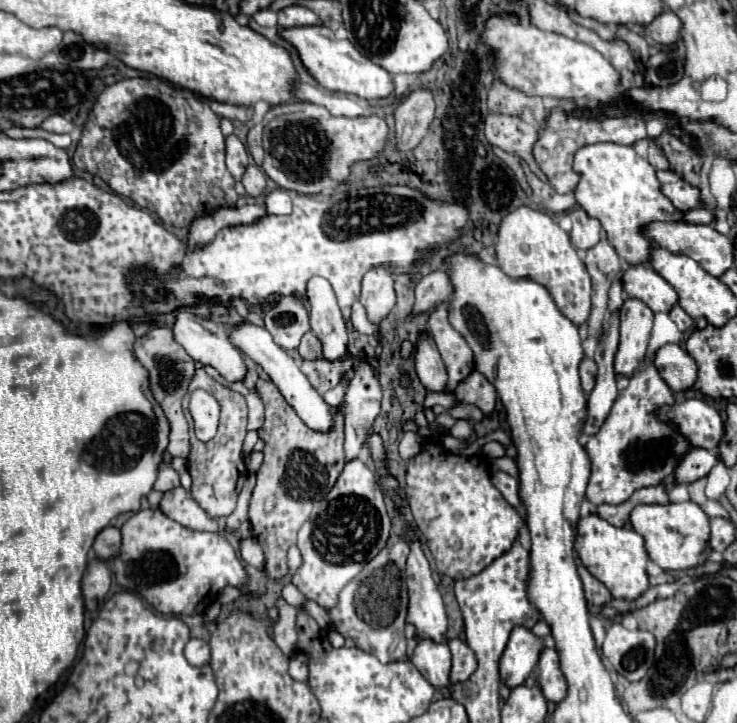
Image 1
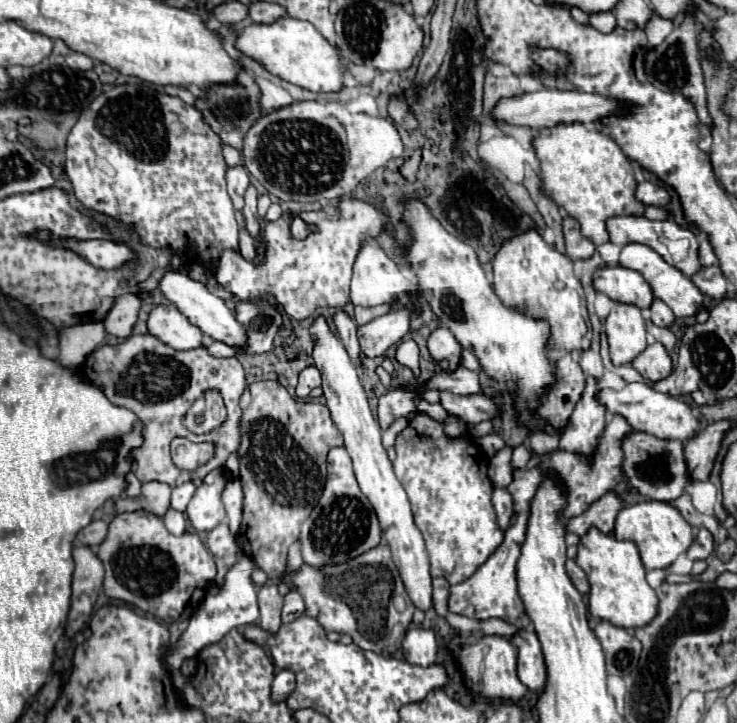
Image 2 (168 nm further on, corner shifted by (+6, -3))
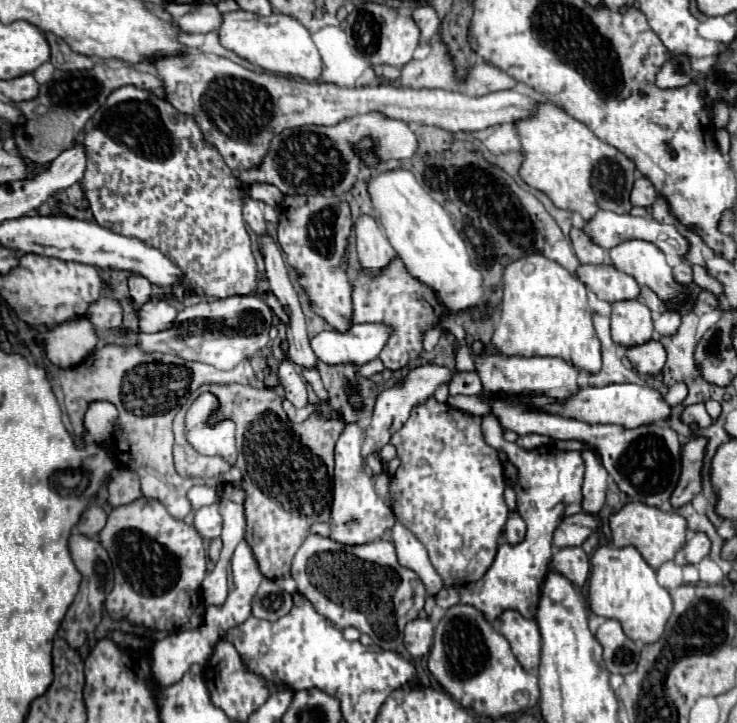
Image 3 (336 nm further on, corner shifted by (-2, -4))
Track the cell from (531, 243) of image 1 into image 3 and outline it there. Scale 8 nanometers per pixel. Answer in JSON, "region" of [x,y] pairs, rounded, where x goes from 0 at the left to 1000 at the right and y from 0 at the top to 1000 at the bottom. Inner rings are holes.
{"region":[[[733,349],[716,351],[684,373],[684,412],[681,412],[681,440],[670,456],[668,473],[687,492],[757,492],[768,501],[779,501],[784,512],[809,517],[814,512],[814,470],[803,451],[803,434],[798,426],[795,396],[779,385],[776,376],[760,365],[738,357]]]}

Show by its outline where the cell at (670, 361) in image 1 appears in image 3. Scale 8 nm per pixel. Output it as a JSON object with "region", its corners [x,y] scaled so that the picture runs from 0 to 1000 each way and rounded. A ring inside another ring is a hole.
{"region":[[[879,470],[868,479],[852,479],[849,495],[868,517],[893,517],[904,501],[904,484],[893,470]]]}

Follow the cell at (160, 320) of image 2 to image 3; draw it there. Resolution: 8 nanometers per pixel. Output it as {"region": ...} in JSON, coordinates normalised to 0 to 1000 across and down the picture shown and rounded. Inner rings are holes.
{"region":[[[204,415],[185,426],[187,434],[187,451],[193,459],[217,459],[233,451],[233,443],[239,440],[239,426],[228,420],[225,415]]]}

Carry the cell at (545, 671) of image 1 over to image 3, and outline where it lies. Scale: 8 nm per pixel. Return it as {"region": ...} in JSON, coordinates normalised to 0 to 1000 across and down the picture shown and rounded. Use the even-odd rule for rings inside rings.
{"region":[[[687,844],[670,858],[670,871],[681,877],[711,927],[725,929],[733,916],[733,871],[727,858],[708,855],[700,844]]]}

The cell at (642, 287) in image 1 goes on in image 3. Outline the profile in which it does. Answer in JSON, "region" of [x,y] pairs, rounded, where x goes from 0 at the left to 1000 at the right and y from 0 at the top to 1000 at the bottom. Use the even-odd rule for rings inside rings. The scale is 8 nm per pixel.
{"region":[[[811,365],[811,368],[784,368],[779,373],[779,382],[803,401],[814,415],[822,418],[839,418],[839,415],[860,415],[868,407],[866,390],[836,373],[833,368]]]}

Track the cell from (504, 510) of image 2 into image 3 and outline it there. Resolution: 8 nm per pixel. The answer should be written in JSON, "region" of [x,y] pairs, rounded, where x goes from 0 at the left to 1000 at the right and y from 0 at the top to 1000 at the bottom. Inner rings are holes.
{"region":[[[700,708],[700,711],[695,711],[695,714],[689,716],[689,722],[687,722],[684,747],[687,747],[692,755],[697,755],[697,752],[708,750],[711,741],[714,741],[714,725],[711,725],[711,719],[708,719],[708,716],[703,714],[703,708]]]}

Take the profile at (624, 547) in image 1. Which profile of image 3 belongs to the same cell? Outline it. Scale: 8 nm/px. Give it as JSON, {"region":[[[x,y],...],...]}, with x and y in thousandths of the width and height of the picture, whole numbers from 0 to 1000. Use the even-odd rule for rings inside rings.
{"region":[[[814,755],[803,775],[801,788],[801,811],[798,811],[798,833],[801,844],[820,855],[833,855],[844,863],[847,877],[860,888],[893,888],[898,880],[904,860],[912,849],[912,827],[890,802],[890,791],[877,780],[868,763],[858,755],[833,758]]]}

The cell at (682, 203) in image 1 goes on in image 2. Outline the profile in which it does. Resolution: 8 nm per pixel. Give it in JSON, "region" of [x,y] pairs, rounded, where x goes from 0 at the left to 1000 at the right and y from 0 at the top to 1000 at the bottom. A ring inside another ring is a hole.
{"region":[[[882,250],[866,253],[863,272],[866,272],[866,278],[871,278],[874,284],[909,286],[909,267],[906,267],[901,259],[896,259],[896,256],[890,256],[890,253],[882,253]]]}

